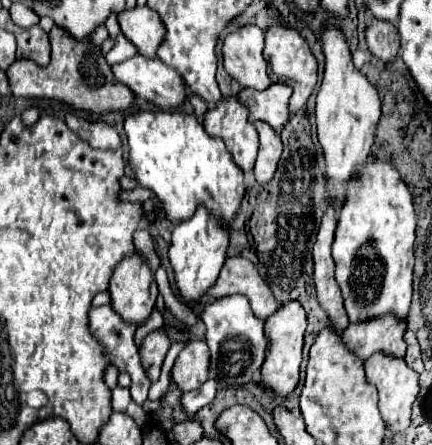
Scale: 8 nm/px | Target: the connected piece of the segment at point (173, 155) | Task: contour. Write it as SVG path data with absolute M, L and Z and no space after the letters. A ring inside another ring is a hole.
M137 111L125 117L125 133L129 139L129 163L137 175L141 187L149 187L163 211L173 221L185 221L193 215L199 203L213 209L221 221L233 221L235 213L245 195L243 171L233 163L231 153L225 149L225 143L219 137L205 133L203 123L193 113L181 111Z

